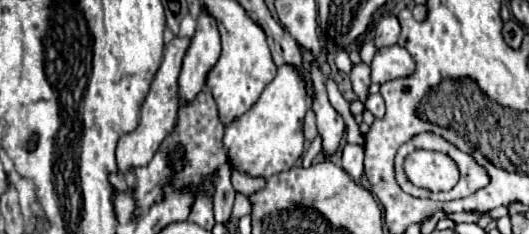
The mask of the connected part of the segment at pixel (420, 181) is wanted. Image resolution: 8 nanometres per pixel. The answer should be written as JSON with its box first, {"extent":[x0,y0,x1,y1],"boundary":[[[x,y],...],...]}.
{"extent":[405,150,459,192],"boundary":[[[415,150],[405,158],[405,174],[415,186],[431,192],[451,190],[459,182],[457,164],[443,152]]]}

